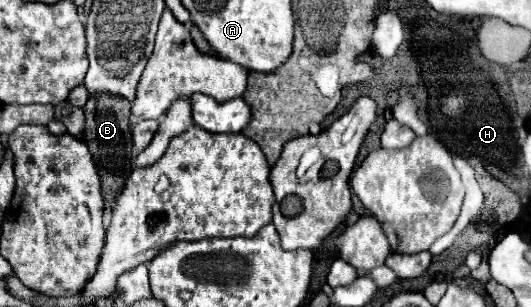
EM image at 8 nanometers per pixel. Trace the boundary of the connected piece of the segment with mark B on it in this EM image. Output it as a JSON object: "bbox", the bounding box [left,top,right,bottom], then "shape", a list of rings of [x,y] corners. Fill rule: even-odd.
{"bbox":[82,96,134,208],"shape":[[[90,96],[84,106],[86,116],[86,128],[82,140],[92,152],[92,158],[98,166],[100,184],[102,184],[102,198],[106,208],[112,206],[112,200],[120,196],[120,188],[128,182],[128,176],[132,172],[132,160],[134,160],[134,144],[132,144],[132,132],[130,132],[130,102],[118,96]]]}

